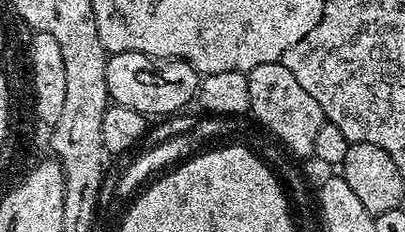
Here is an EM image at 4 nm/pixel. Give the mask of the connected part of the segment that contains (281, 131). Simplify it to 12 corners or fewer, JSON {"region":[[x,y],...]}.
{"region":[[283,61],[247,71],[251,117],[311,159],[326,120]]}

